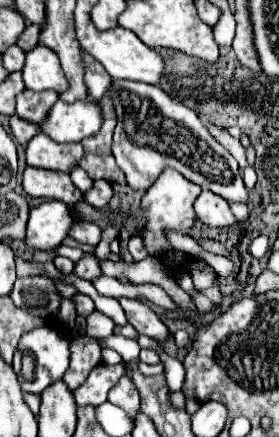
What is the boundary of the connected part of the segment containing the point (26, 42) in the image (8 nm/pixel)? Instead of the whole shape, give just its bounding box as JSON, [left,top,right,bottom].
[17,26,41,50]

